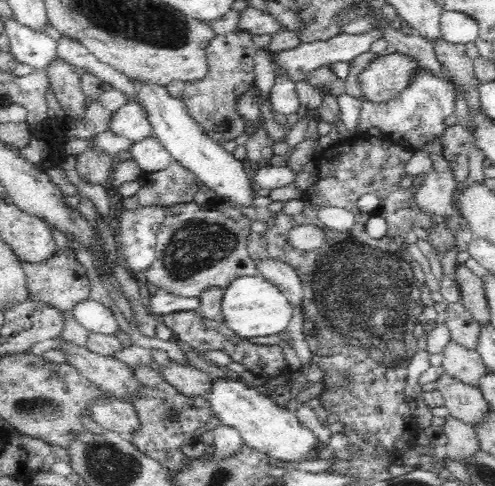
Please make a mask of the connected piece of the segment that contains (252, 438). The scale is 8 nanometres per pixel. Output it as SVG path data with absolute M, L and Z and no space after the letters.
M236 375L211 377L211 385L204 399L212 416L218 418L222 426L236 429L246 445L267 455L272 461L301 463L317 458L317 438L298 421L295 410L280 407L270 399L268 393L258 392Z

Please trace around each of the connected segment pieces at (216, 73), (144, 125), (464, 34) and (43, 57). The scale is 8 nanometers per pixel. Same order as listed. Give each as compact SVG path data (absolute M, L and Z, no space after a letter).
M238 28L223 35L216 35L206 48L208 74L202 80L185 83L184 94L181 99L184 101L190 116L200 125L205 135L209 136L216 144L221 145L227 140L234 140L245 132L244 122L242 122L241 116L237 114L235 104L237 99L255 82L254 56L258 47L252 38L253 34L241 31Z
M134 100L112 113L112 131L133 141L152 137L152 125L144 109Z
M443 10L439 16L442 38L452 44L475 42L479 35L479 24L463 12Z
M3 18L4 30L9 38L11 53L18 62L43 70L56 54L56 41L44 30L32 29L12 18Z

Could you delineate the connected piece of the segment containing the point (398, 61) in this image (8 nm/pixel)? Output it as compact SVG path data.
M382 53L366 66L362 74L358 74L358 84L362 87L366 100L388 102L412 84L414 74L420 68L420 61L408 54Z

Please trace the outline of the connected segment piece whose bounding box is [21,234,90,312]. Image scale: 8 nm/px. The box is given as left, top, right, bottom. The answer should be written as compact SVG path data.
M65 234L68 246L57 248L52 258L43 263L21 262L21 267L26 275L26 290L28 301L44 303L60 312L72 311L73 307L88 298L90 294L90 280L86 275L86 269L78 260L76 252L72 250L81 242L73 234Z

